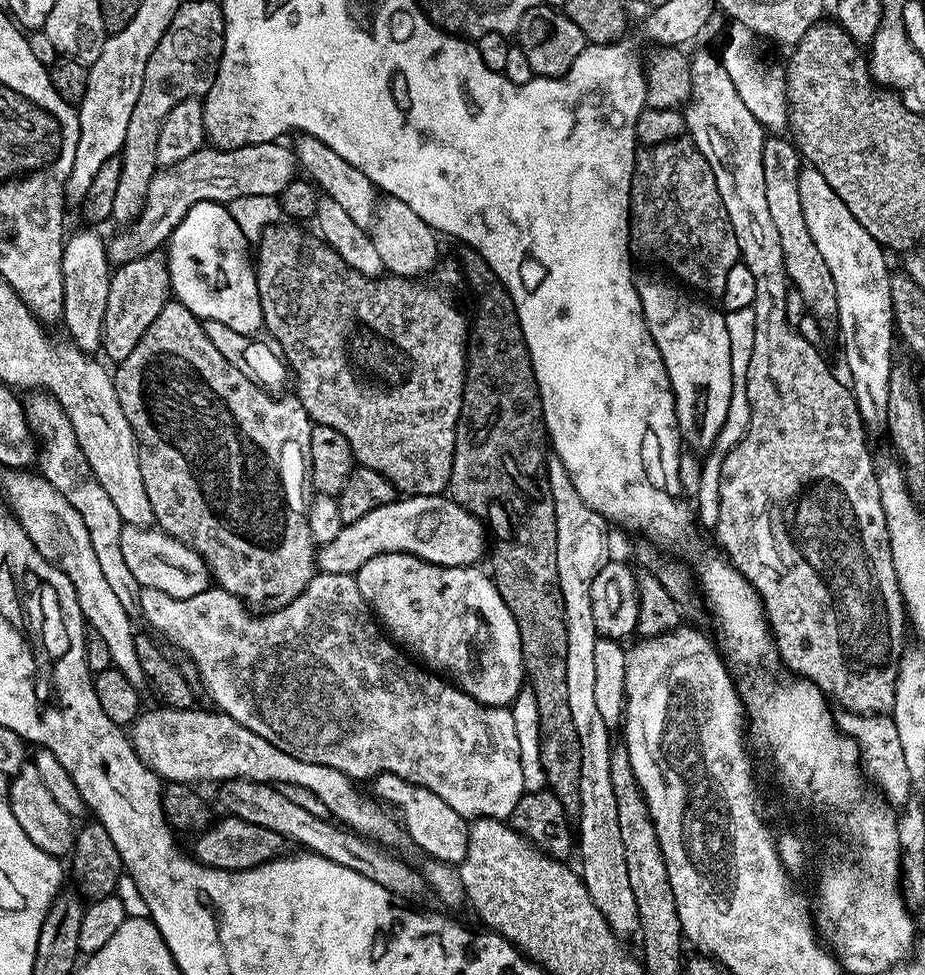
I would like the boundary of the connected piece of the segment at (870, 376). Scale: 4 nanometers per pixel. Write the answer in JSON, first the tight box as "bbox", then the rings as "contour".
{"bbox":[798,166,894,429],"contour":[[[811,166],[801,167],[798,178],[798,198],[802,198],[802,214],[806,214],[806,230],[810,230],[810,238],[814,238],[814,246],[818,246],[826,266],[830,266],[830,274],[834,278],[834,294],[838,294],[838,310],[834,321],[840,327],[840,340],[844,343],[844,364],[848,367],[847,379],[865,429],[883,429],[886,425],[886,398],[890,398],[890,370],[894,363],[892,357],[892,338],[894,325],[891,306],[892,276],[888,272],[888,260],[885,249],[871,236],[850,214],[846,202],[838,198],[818,169]]]}

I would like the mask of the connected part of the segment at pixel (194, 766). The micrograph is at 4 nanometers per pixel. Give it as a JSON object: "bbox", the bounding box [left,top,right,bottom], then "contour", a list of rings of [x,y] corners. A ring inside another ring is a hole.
{"bbox":[130,706,402,845],"contour":[[[156,706],[153,712],[141,711],[130,728],[132,748],[140,761],[164,782],[195,785],[196,780],[223,782],[241,778],[289,789],[301,788],[324,803],[323,811],[333,821],[365,838],[388,845],[402,836],[401,825],[392,824],[388,817],[389,809],[379,799],[363,796],[351,776],[318,762],[294,758],[286,754],[286,750],[278,750],[278,746],[266,742],[266,738],[254,734],[254,730],[246,730],[242,722],[234,722],[234,718],[222,711],[211,711],[203,712],[199,706]]]}

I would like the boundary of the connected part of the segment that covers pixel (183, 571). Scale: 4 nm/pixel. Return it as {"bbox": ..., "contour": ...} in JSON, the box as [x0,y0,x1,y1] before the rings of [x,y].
{"bbox":[119,524,211,598],"contour":[[[125,524],[119,536],[119,549],[126,568],[140,588],[161,590],[172,598],[192,598],[211,587],[211,569],[191,546],[173,538],[158,528]]]}

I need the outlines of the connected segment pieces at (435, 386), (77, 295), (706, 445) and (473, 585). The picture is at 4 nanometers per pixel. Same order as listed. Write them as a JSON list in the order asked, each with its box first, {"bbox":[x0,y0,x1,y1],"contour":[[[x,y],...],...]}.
[{"bbox":[254,222,464,497],"contour":[[[286,222],[272,224],[261,234],[254,248],[254,267],[258,298],[262,302],[264,315],[263,327],[267,334],[277,340],[291,375],[296,375],[294,396],[302,402],[308,417],[317,424],[325,424],[338,430],[338,434],[342,434],[342,438],[350,442],[355,463],[382,474],[396,487],[397,493],[405,497],[441,495],[449,487],[451,463],[454,462],[455,426],[463,404],[463,386],[460,385],[460,317],[464,312],[456,316],[458,312],[452,312],[452,307],[440,304],[440,300],[436,300],[432,292],[424,292],[427,283],[417,282],[407,276],[384,274],[373,278],[358,274],[358,270],[346,266],[340,255],[328,247],[319,235],[312,233],[311,236],[310,233]]]},{"bbox":[62,232,110,354],"contour":[[[76,232],[64,241],[62,254],[62,294],[64,295],[64,315],[62,325],[69,332],[71,343],[89,354],[101,351],[100,339],[104,325],[106,298],[110,294],[110,252],[104,249],[104,240],[96,232]]]},{"bbox":[636,279,730,454],"contour":[[[641,279],[636,289],[650,338],[654,338],[654,346],[658,346],[658,354],[662,354],[662,362],[670,378],[680,439],[687,447],[689,444],[694,451],[704,454],[718,438],[730,405],[730,337],[727,318],[719,307],[711,308],[703,304],[708,302],[672,284],[664,280]]]},{"bbox":[355,552,525,708],"contour":[[[394,552],[370,558],[355,572],[355,578],[358,590],[362,590],[362,598],[397,645],[403,646],[409,653],[417,652],[421,656],[419,659],[429,669],[443,674],[480,704],[502,708],[511,705],[520,687],[525,687],[524,655],[520,649],[520,635],[514,614],[510,614],[506,602],[502,600],[493,577],[487,571],[479,570],[476,566],[444,568],[410,553]]]}]

